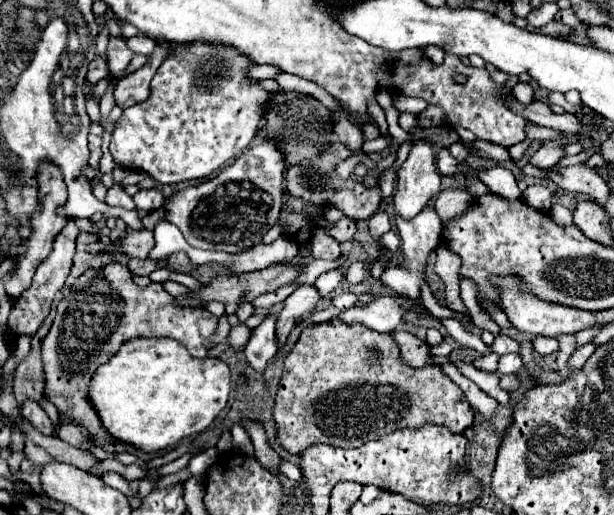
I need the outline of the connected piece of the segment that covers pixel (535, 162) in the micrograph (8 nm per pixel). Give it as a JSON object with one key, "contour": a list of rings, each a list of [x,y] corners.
{"contour":[[[544,142],[544,146],[530,156],[530,164],[534,168],[552,168],[564,154],[562,154],[564,142]]]}

